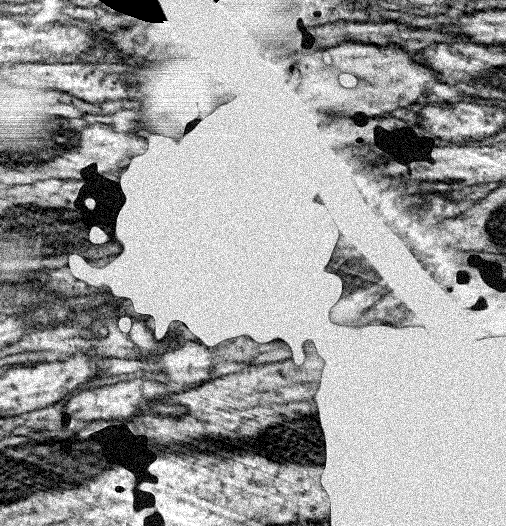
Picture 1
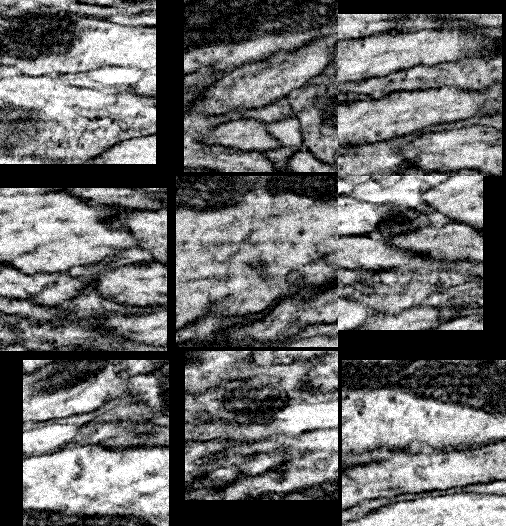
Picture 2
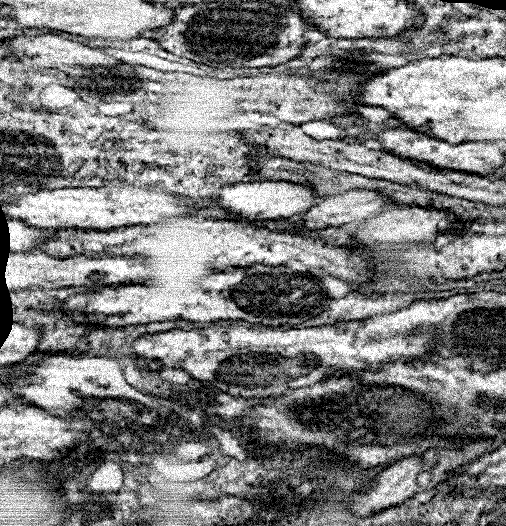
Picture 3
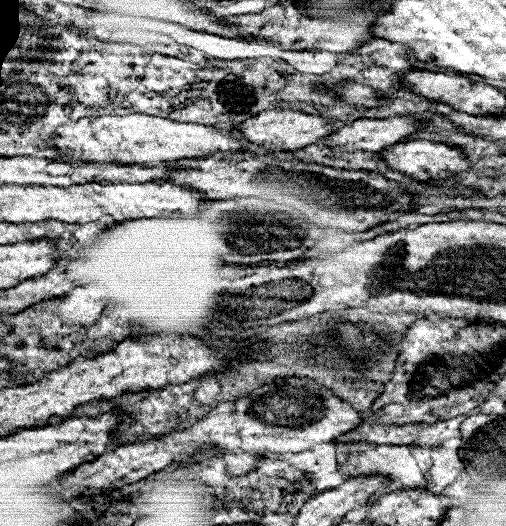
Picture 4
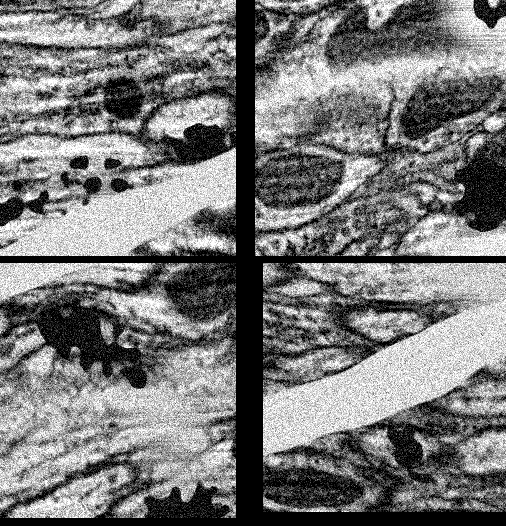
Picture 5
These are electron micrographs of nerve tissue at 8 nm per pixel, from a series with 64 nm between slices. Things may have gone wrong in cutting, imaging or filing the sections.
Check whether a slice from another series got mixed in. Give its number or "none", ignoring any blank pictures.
none

